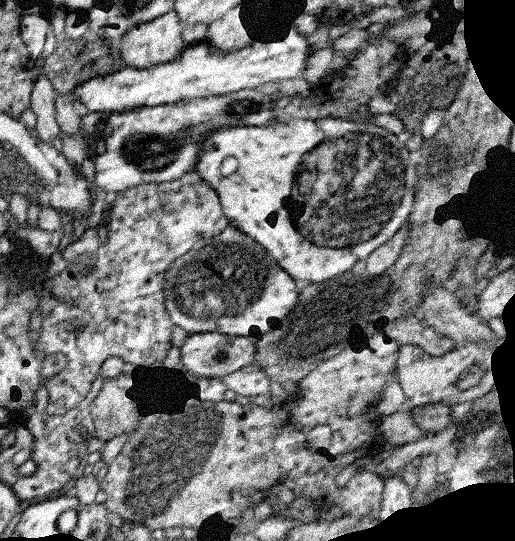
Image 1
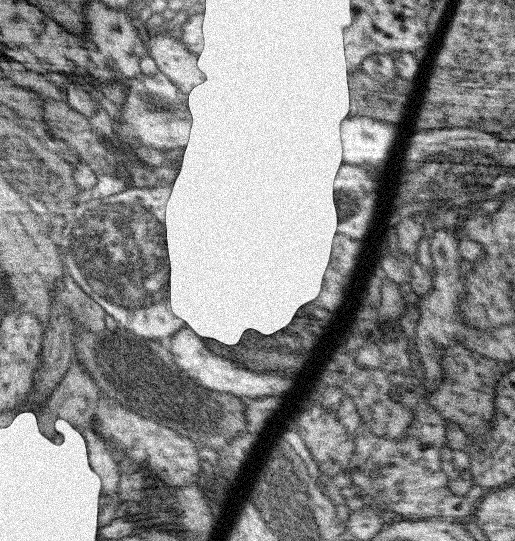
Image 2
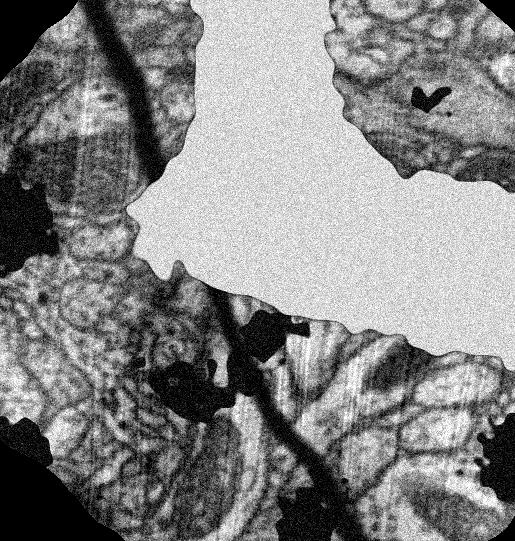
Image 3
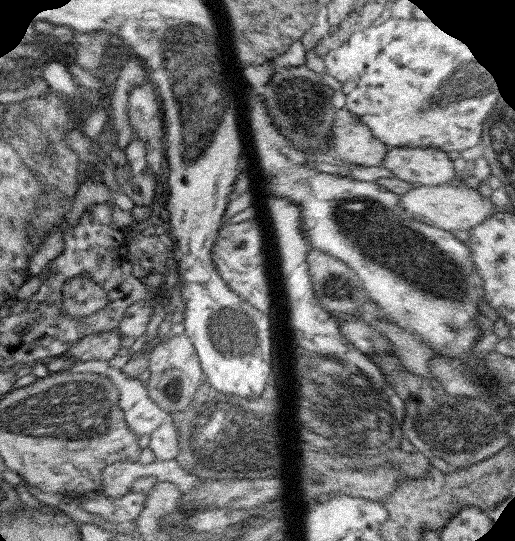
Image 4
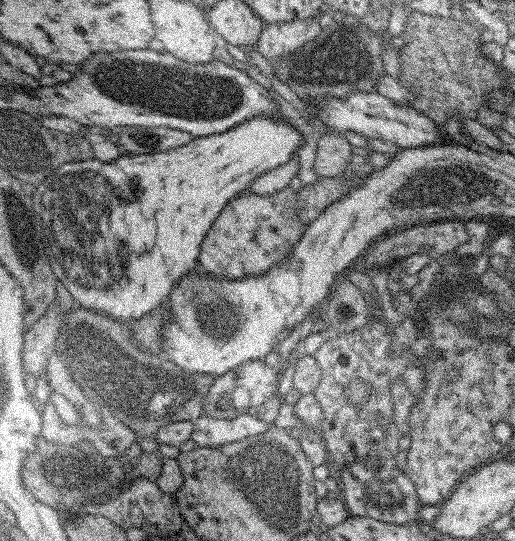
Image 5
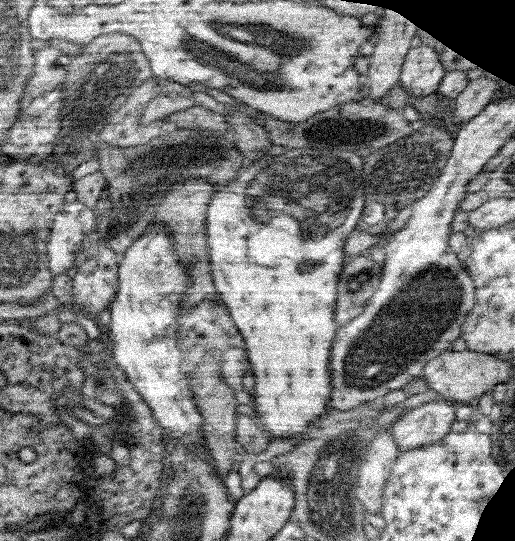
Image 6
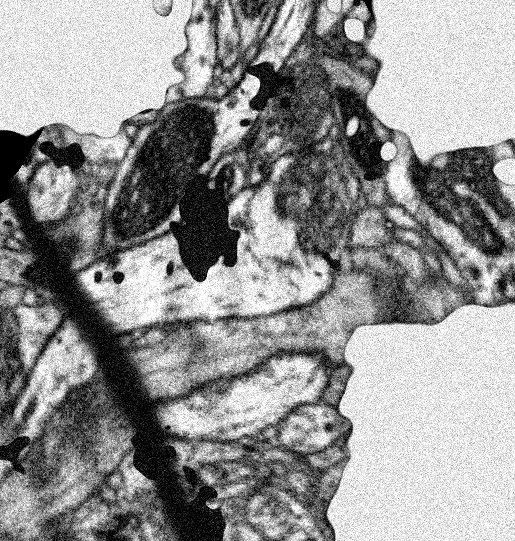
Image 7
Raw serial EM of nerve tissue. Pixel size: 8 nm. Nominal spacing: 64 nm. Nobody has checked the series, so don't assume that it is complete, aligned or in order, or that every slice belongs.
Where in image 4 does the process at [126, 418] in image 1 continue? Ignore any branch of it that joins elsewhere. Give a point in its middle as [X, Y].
[98, 348]

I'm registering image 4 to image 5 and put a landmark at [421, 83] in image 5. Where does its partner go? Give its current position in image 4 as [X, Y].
[251, 38]

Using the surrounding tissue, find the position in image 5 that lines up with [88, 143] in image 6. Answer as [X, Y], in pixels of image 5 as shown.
[135, 457]

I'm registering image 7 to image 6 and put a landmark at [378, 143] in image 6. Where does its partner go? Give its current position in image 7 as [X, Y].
[337, 110]

